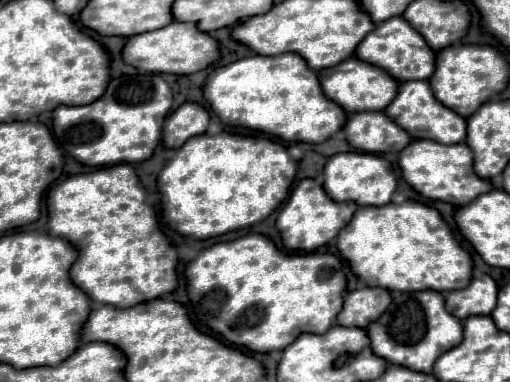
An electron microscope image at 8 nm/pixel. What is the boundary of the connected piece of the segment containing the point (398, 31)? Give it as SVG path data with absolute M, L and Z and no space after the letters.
M403 16L389 18L381 24L377 24L377 28L373 32L369 32L365 36L365 40L357 46L355 54L357 54L357 58L387 70L399 82L403 82L403 80L427 80L429 74L433 74L435 52L429 50L429 44L425 42L425 38L421 38L421 34Z

